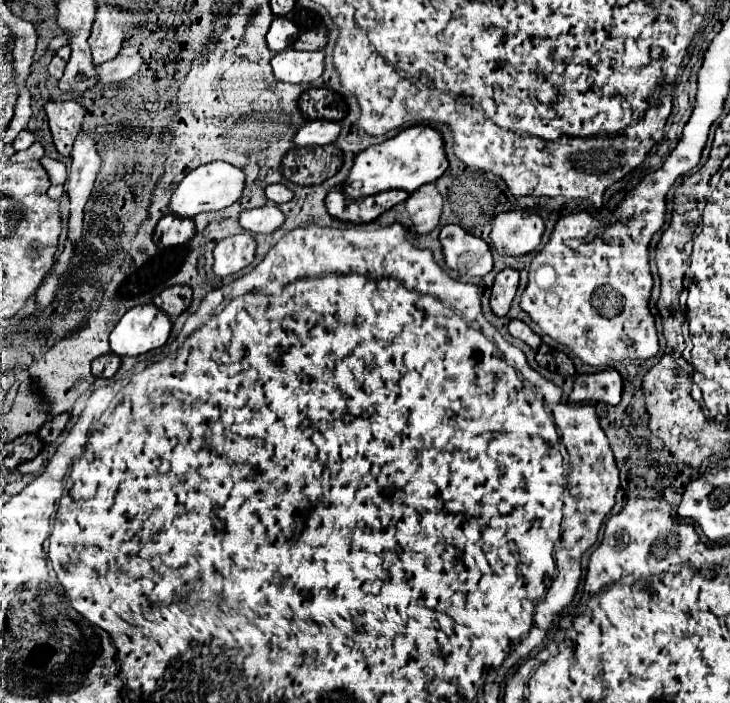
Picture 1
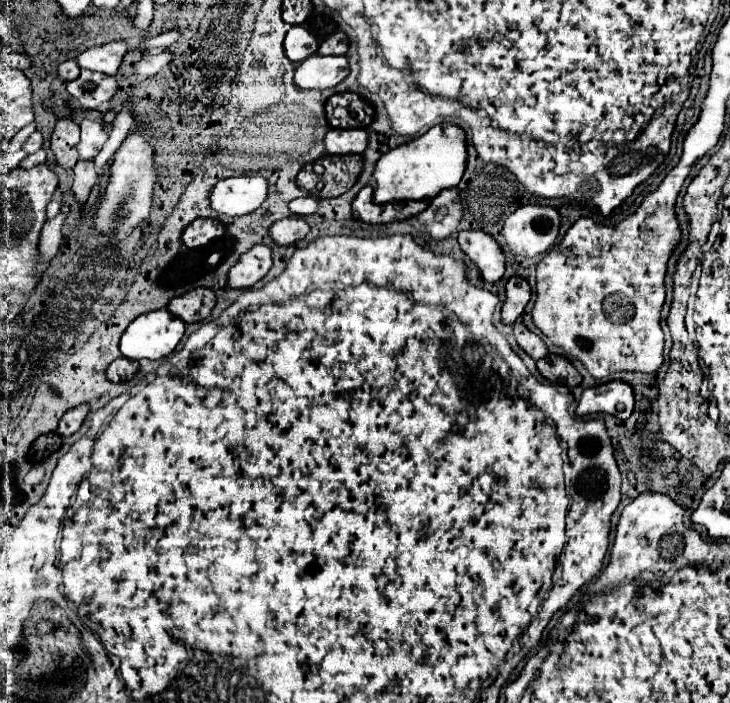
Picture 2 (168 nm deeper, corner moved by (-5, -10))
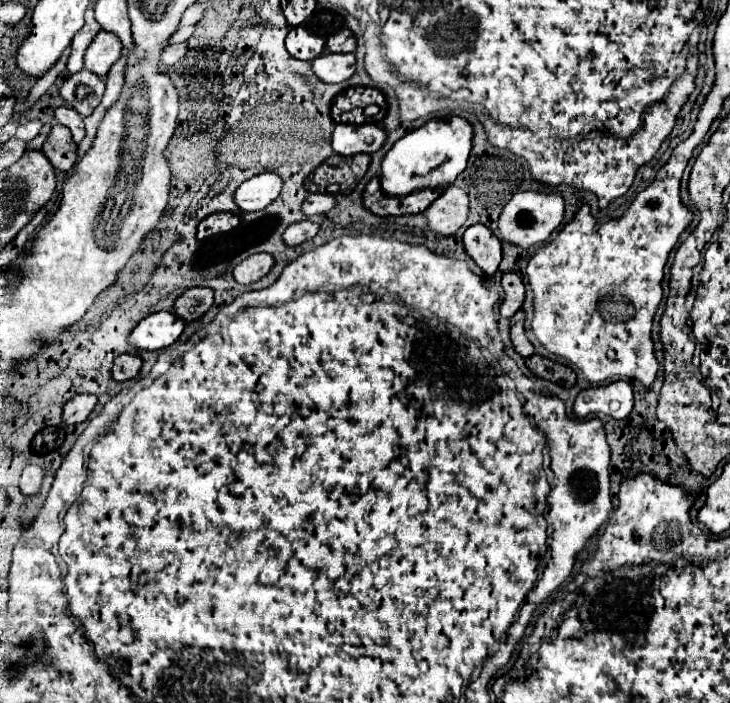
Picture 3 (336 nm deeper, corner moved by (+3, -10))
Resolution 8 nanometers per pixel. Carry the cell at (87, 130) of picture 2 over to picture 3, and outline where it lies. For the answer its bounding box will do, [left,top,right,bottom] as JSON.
[56,106,86,144]

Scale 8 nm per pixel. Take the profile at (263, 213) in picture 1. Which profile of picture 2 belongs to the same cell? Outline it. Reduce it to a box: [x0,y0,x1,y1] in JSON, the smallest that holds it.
[270,218,310,246]

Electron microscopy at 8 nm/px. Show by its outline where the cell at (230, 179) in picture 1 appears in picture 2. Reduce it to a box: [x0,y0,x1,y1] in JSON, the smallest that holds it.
[212,174,268,216]

